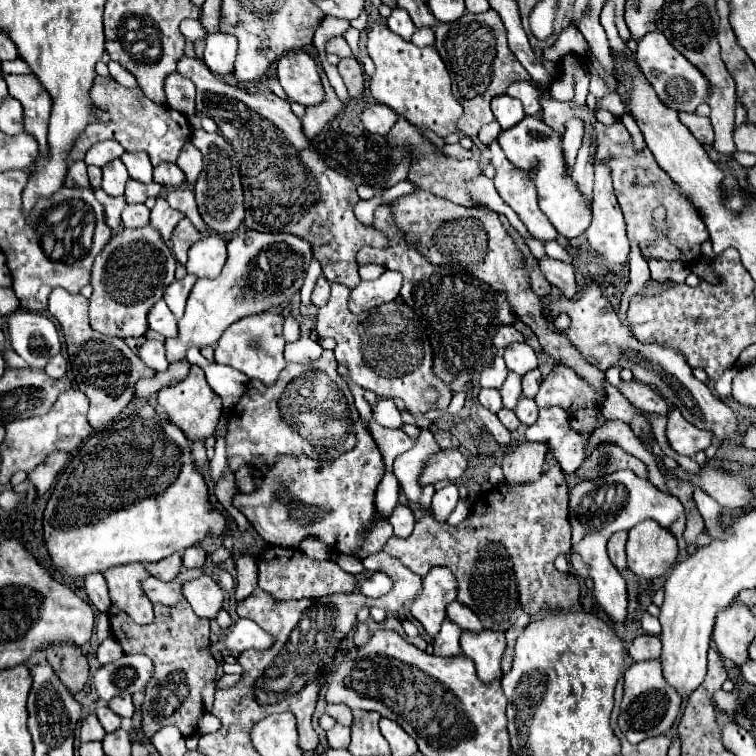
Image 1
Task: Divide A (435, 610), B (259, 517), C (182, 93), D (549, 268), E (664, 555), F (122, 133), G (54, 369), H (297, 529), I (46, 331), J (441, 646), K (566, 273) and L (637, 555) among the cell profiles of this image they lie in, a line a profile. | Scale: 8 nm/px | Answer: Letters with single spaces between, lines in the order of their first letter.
A
B H
C
D K
E L
F
G
I
J

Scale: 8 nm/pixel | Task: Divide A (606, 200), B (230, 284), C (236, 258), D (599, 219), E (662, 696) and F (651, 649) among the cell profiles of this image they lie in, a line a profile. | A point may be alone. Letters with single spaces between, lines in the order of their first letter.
A D
B C
E
F

